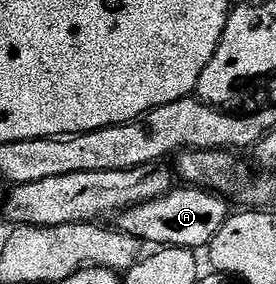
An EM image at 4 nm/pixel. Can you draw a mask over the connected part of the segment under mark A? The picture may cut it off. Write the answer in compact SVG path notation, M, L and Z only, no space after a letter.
M175 187L171 192L161 195L161 199L129 207L118 214L117 228L133 235L140 243L147 244L148 241L151 247L206 250L229 216L229 208L222 199L224 200L218 192L209 189Z

